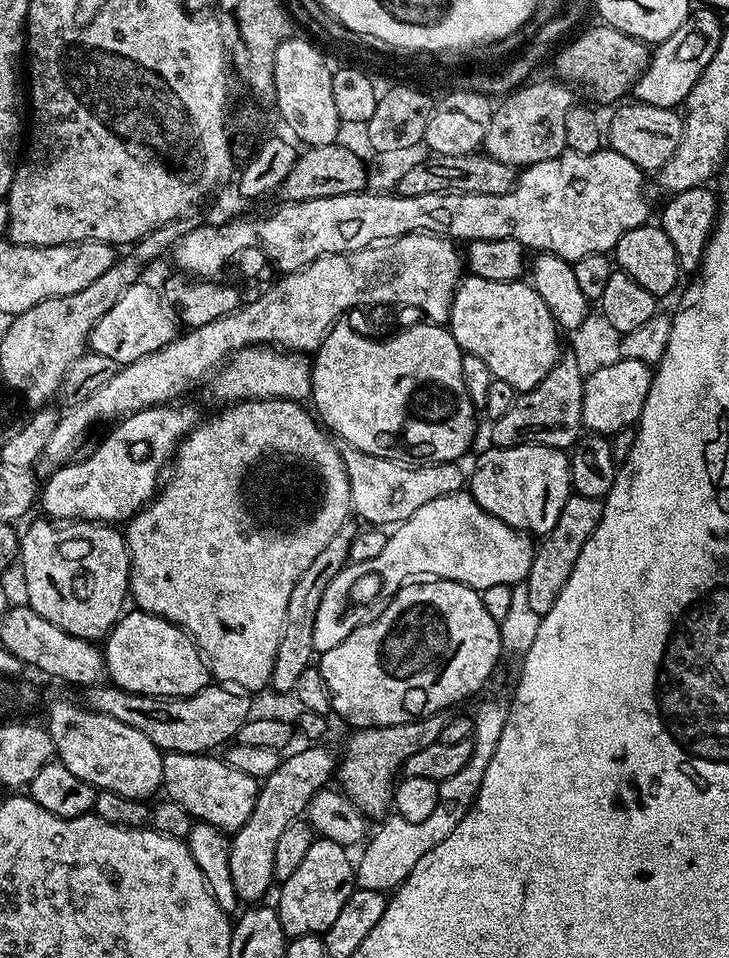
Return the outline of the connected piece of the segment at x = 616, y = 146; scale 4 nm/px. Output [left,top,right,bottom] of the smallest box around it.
[606,103,684,173]

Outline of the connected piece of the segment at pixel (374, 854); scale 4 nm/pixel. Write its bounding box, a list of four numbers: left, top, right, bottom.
[355,700,509,894]

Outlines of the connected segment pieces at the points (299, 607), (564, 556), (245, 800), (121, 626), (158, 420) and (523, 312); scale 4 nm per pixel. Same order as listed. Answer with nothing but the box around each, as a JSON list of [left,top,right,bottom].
[[270,523,358,693],[524,494,604,616],[162,752,260,834],[102,610,210,696],[42,404,202,522],[447,275,562,393]]

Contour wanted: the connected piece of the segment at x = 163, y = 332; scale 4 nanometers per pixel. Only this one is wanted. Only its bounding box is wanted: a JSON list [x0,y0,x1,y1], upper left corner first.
[88,283,178,366]

